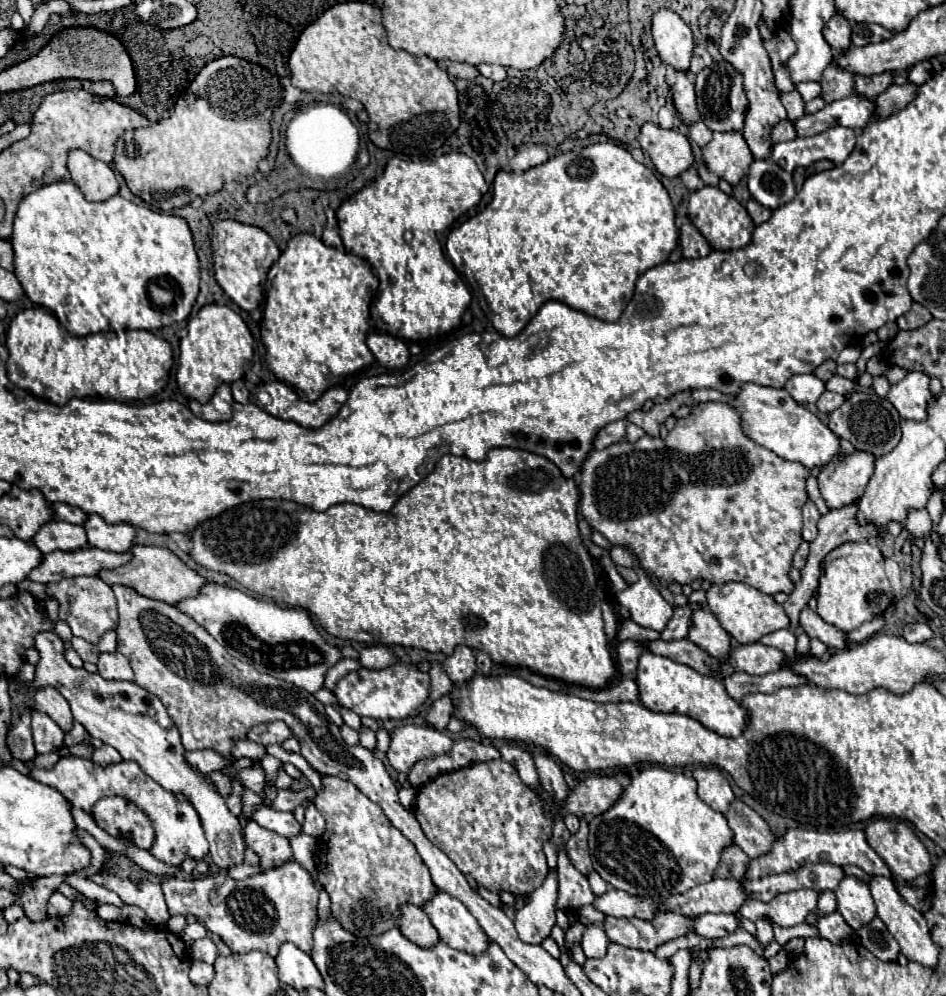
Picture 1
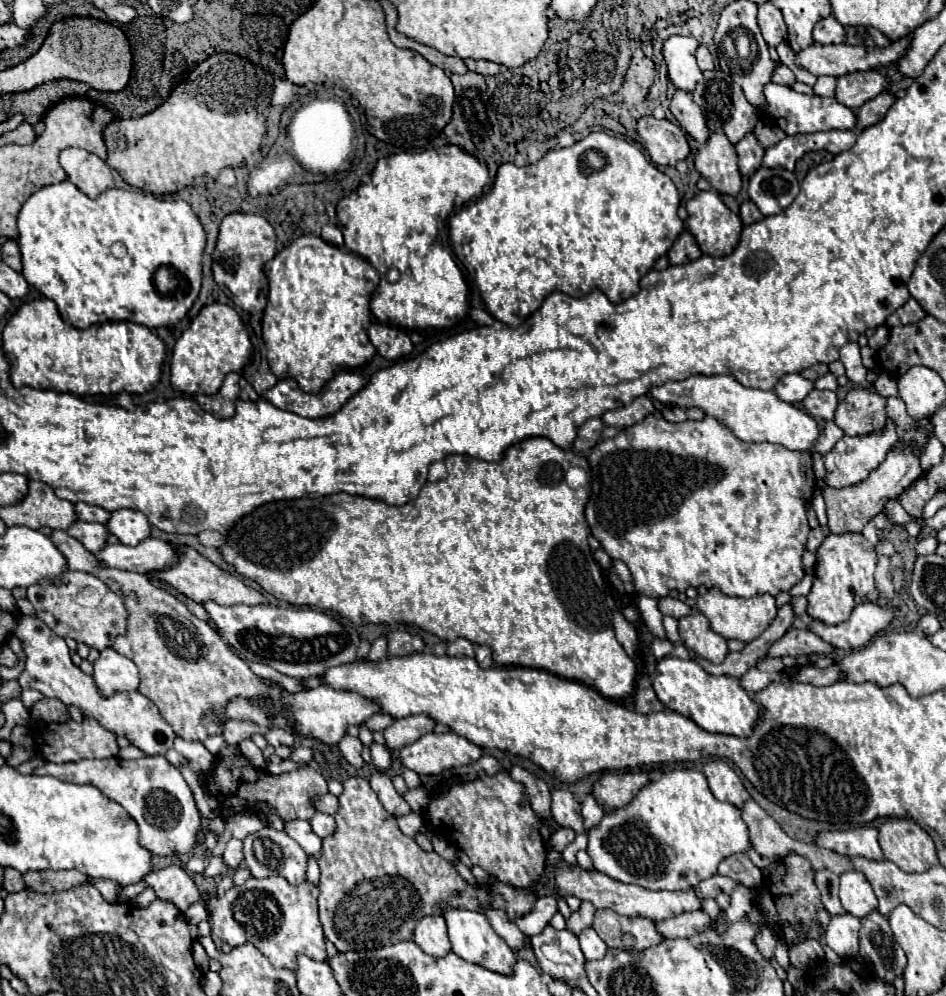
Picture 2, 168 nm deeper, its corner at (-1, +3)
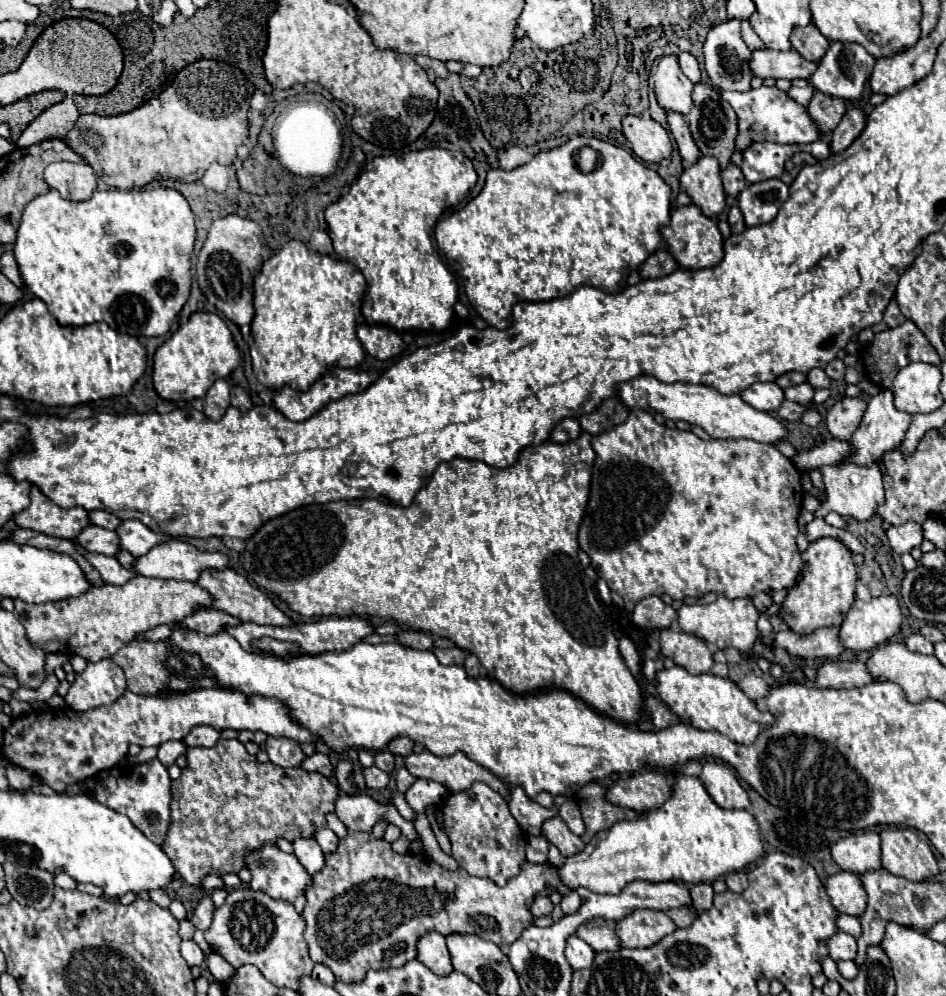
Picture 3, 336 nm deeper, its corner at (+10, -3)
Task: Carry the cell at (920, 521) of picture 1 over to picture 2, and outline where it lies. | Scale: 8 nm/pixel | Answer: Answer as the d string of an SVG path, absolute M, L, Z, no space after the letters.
M888 500L888 504L886 504L884 510L890 512L890 520L892 520L894 524L898 524L898 526L906 526L908 522L916 522L916 518L912 518L912 516L900 506L900 502L896 502L896 500Z

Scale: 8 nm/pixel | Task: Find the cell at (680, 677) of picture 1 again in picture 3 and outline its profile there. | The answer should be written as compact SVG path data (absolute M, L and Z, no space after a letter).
M671 666L657 672L655 686L661 700L667 706L669 702L673 702L671 710L685 724L691 724L693 728L699 728L699 730L715 730L739 744L753 744L757 736L765 728L769 728L769 724L773 724L773 714L757 710L755 702L749 700L747 694L729 678L719 678L715 674L693 676L681 666Z

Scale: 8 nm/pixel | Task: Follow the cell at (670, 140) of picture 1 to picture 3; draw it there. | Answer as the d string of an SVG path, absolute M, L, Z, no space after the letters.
M625 116L623 118L623 134L631 144L631 150L645 162L659 164L661 160L671 156L671 140L667 130L651 120L641 116Z

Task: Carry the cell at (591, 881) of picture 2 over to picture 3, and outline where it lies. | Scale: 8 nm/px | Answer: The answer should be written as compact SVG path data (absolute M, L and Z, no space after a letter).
M349 830L347 838L339 840L337 852L325 856L325 868L313 874L313 884L305 892L305 942L309 946L311 960L331 968L337 980L363 980L369 970L399 968L409 960L415 960L417 940L429 932L439 932L443 936L475 934L483 940L495 942L497 946L509 946L525 928L529 928L529 924L533 924L533 900L537 896L549 896L553 888L561 894L571 890L559 880L557 870L551 864L525 862L521 872L499 888L489 878L477 878L465 870L445 870L437 862L429 858L425 860L421 854L395 854L389 842L375 840L369 832Z

